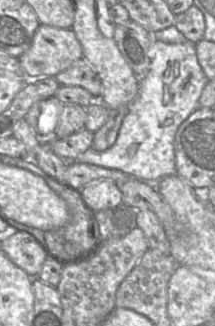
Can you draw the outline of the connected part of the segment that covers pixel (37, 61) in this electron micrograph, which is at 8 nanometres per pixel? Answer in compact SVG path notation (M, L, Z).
M40 24L30 48L18 59L27 78L55 77L83 58L74 31Z

